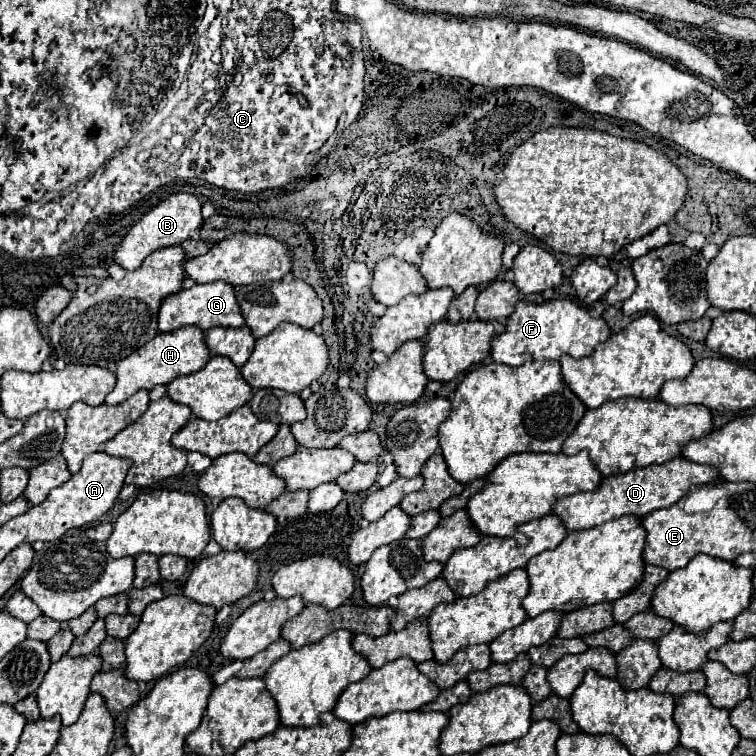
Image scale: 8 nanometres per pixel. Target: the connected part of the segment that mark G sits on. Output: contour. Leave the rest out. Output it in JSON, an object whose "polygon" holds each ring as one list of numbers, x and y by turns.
{"polygon":[[211,282,211,284,197,284,189,290,181,290,177,294,167,296,161,302,159,316,157,316,157,328,159,332,171,332,181,326,197,326,201,330,225,326,225,328,241,328,245,320,241,318,239,306,237,306,237,294,233,286,227,286,227,282]]}

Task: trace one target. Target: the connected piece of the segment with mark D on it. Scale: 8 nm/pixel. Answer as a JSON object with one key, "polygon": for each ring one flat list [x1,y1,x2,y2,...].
{"polygon":[[673,458,665,464,651,464,645,468,633,468,629,472,613,474,601,480,597,492,577,492,573,496,563,496,553,504,553,514,563,522,563,526,571,530,589,530,597,524,603,524,613,518,621,518,625,514,645,516,659,508,669,508,677,504,687,492,695,486,705,486,717,480,717,470,711,466,701,466,689,462,685,458]]}

